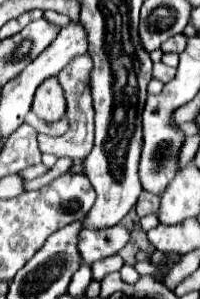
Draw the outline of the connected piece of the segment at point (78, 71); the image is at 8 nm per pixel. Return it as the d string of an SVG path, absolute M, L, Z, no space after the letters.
M77 55L65 69L61 69L59 71L59 83L61 83L61 87L63 87L63 91L65 91L65 97L67 97L67 119L69 119L69 131L65 133L65 135L61 135L61 137L47 137L47 139L39 139L39 135L37 135L37 141L39 141L39 151L41 153L53 153L55 157L71 157L71 159L85 159L87 155L89 155L89 151L93 149L93 105L91 105L91 93L89 93L89 69L91 69L91 57L89 55Z

